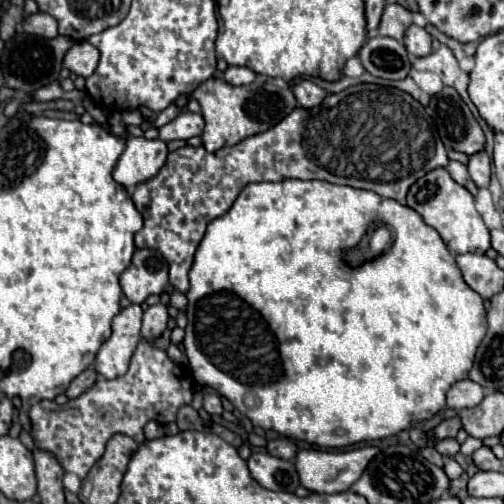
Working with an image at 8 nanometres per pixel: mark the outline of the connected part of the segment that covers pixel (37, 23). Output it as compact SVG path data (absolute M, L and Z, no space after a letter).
M36 13L24 19L22 23L24 31L36 37L56 37L58 35L58 23L54 21L54 17L46 15L46 13Z

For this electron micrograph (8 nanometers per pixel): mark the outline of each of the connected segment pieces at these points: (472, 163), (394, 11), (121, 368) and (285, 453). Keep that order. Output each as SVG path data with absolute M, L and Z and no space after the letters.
M478 151L478 153L470 155L468 171L470 171L472 181L478 187L488 187L488 183L490 183L490 157L486 155L486 151Z
M392 3L392 5L386 5L378 31L380 31L380 35L402 41L402 35L410 23L412 23L412 13L406 7Z
M132 303L122 309L112 321L112 337L106 339L96 355L96 371L106 377L114 379L126 373L130 357L140 343L142 327L142 307Z
M280 437L280 439L268 441L266 449L268 449L270 455L282 457L282 459L288 459L288 461L292 461L296 457L296 451L298 451L298 447L288 437Z

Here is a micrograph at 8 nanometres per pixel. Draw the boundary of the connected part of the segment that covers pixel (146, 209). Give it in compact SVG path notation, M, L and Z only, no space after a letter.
M372 83L352 85L340 93L330 93L322 105L314 109L296 107L272 129L258 133L254 137L242 139L238 145L222 147L220 151L208 153L204 147L182 147L168 155L168 161L156 177L146 183L140 183L132 195L136 209L144 217L142 237L148 249L158 249L170 265L170 285L174 291L186 293L188 273L194 263L194 253L206 233L206 225L222 217L238 197L238 193L248 183L260 181L284 181L284 179L322 179L336 185L348 185L356 189L374 191L380 197L396 199L404 203L408 187L428 171L436 167L446 167L448 155L438 133L428 121L426 109L408 93L396 87L382 87Z

